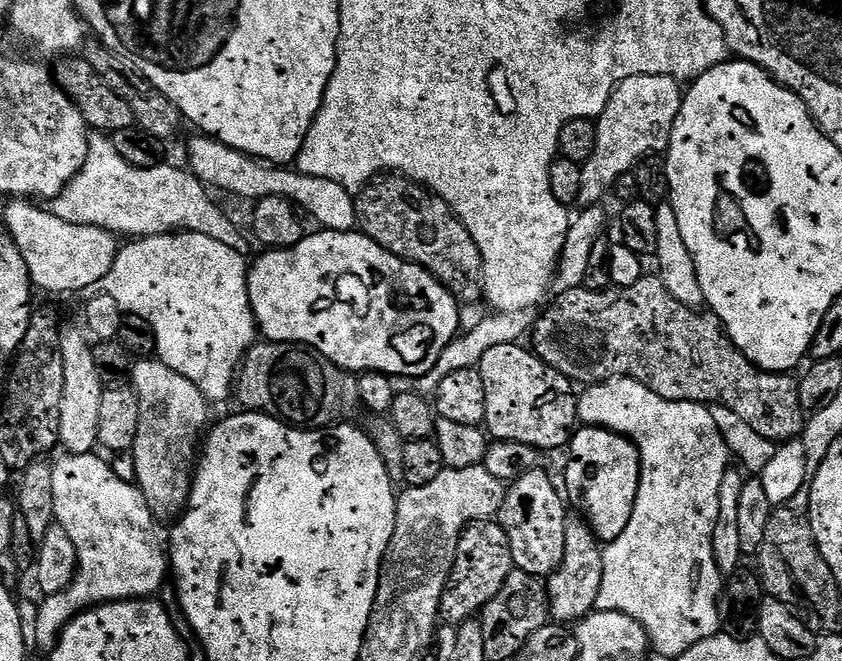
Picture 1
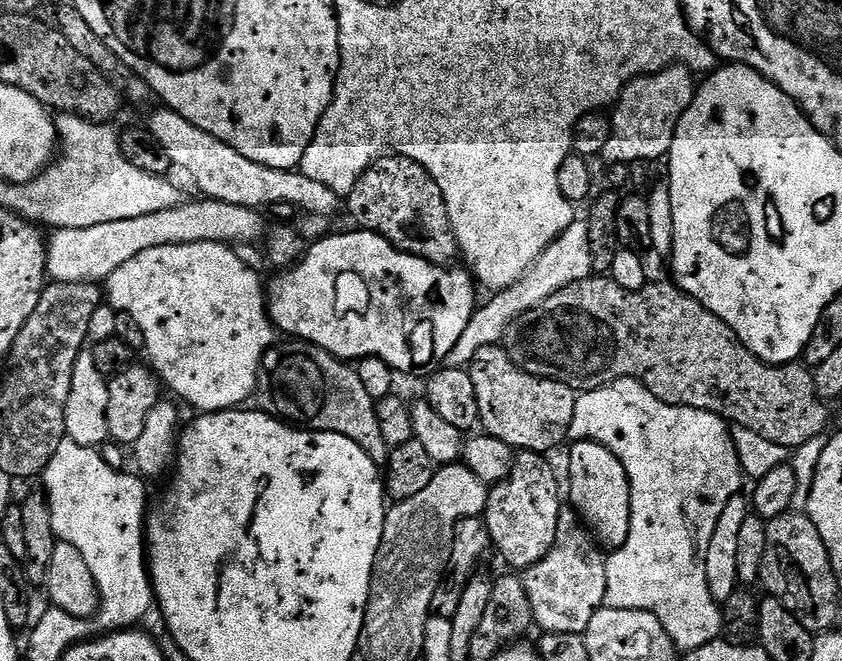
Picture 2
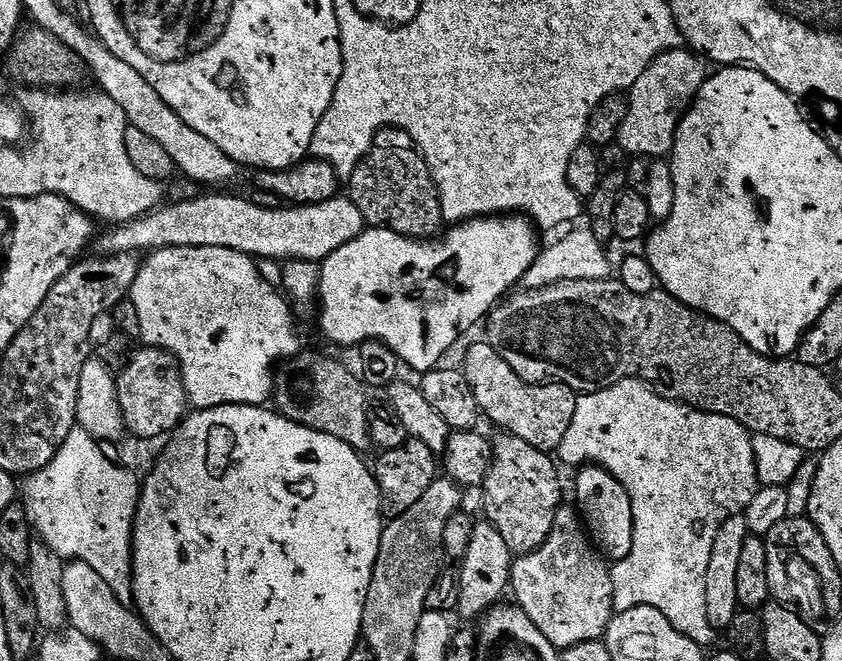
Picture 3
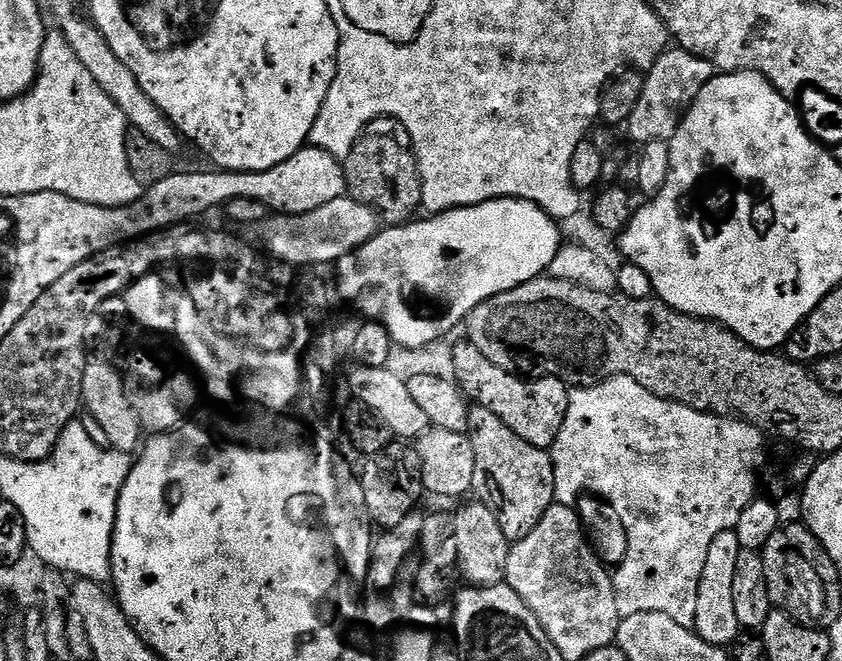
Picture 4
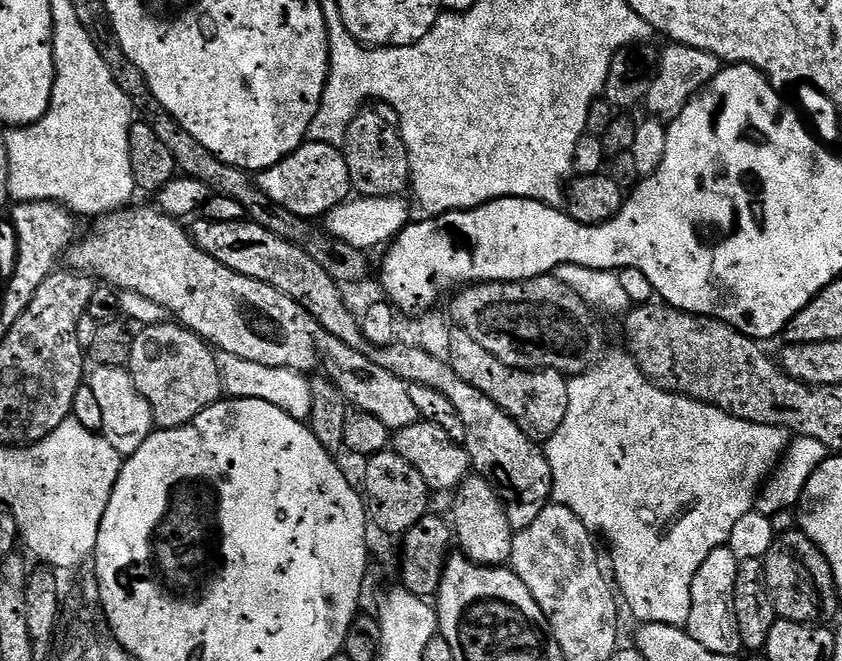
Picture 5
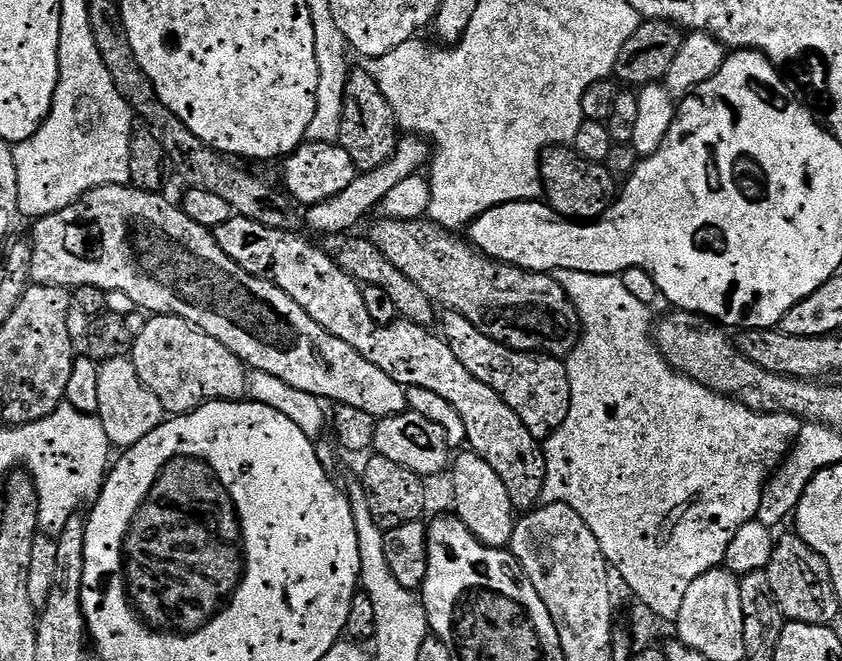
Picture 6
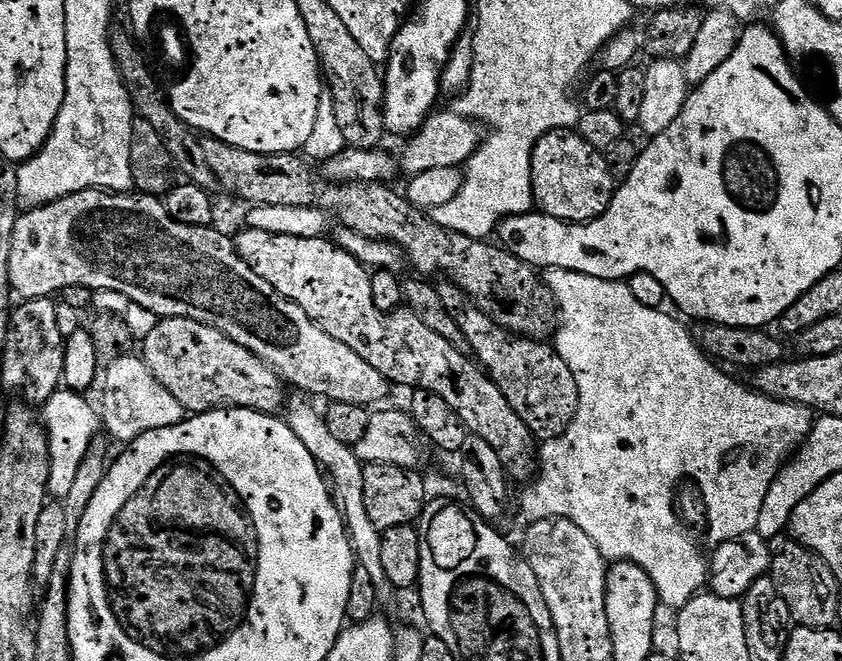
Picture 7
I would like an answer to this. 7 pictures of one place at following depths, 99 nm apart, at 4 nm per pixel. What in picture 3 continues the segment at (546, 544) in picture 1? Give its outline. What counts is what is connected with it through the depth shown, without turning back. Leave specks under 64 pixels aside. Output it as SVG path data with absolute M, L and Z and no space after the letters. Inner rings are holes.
M507 434L491 441L492 467L483 482L484 512L487 523L502 534L502 542L519 558L538 550L554 527L557 508L561 507L560 472L557 461L549 453Z

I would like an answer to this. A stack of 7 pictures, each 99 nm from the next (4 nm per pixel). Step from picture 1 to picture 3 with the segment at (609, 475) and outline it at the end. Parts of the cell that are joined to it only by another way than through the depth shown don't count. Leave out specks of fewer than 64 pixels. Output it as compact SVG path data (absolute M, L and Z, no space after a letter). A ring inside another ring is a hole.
M599 464L581 467L576 476L576 501L574 507L580 513L582 527L588 534L597 552L605 561L624 560L630 554L630 546L634 546L634 514L630 494Z

